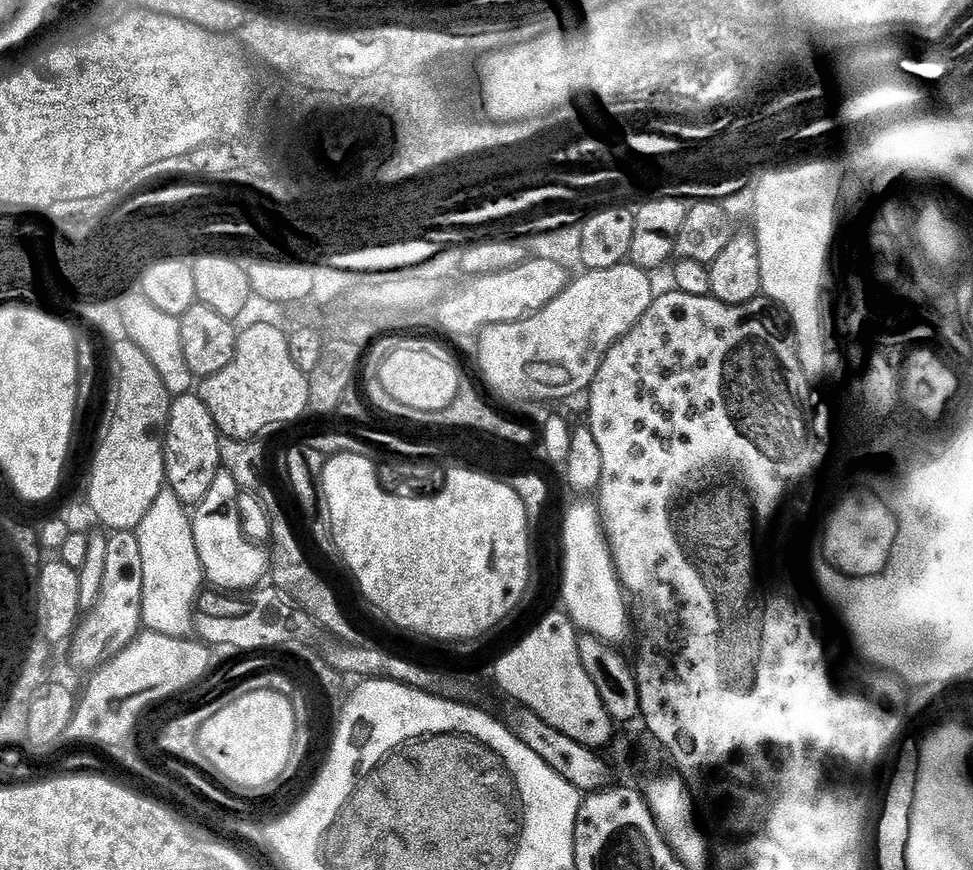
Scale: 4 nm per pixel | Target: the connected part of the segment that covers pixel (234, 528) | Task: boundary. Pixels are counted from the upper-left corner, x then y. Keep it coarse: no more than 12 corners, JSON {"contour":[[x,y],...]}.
{"contour":[[204,496],[190,519],[213,589],[255,589],[269,553],[244,537],[228,500]]}

